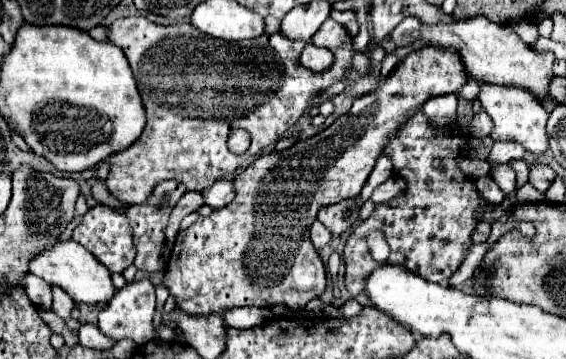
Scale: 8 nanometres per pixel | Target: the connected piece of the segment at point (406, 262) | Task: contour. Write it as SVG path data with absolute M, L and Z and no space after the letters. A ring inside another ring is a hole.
M424 111L414 113L414 117L402 123L398 131L390 135L382 155L392 159L396 175L406 181L406 191L400 197L376 205L374 213L348 237L344 247L344 285L352 297L364 293L364 281L378 267L378 261L372 259L366 243L368 233L378 231L378 221L382 221L380 229L390 245L390 257L386 263L402 265L410 273L440 285L444 285L462 265L468 249L472 247L472 233L488 207L488 201L476 189L476 181L466 177L456 163L468 151L468 137L460 131L458 123L434 127L428 123ZM434 157L442 159L438 169L432 167Z

